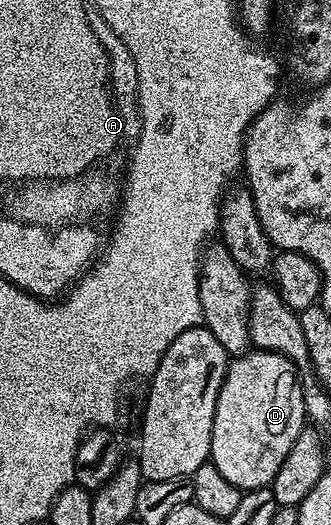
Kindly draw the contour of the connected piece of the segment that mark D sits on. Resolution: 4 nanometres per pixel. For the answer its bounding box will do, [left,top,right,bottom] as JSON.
[210,350,306,492]

